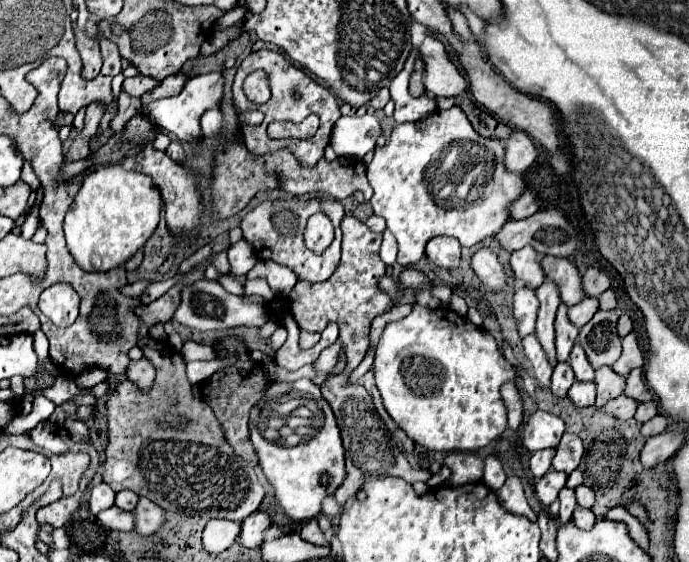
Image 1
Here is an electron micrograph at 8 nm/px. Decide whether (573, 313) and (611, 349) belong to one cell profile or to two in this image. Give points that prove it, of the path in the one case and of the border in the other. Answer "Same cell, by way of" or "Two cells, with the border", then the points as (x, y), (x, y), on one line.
Two cells, with the border (579, 329), (589, 323), (598, 310)

